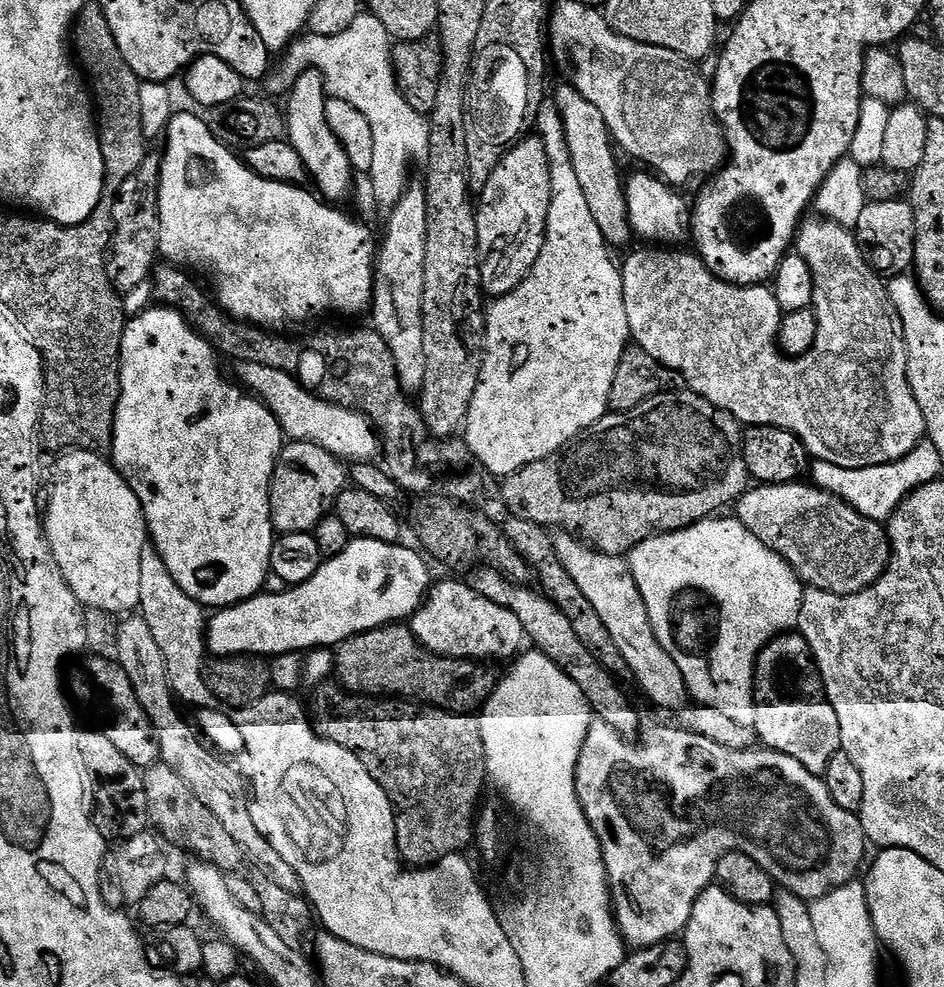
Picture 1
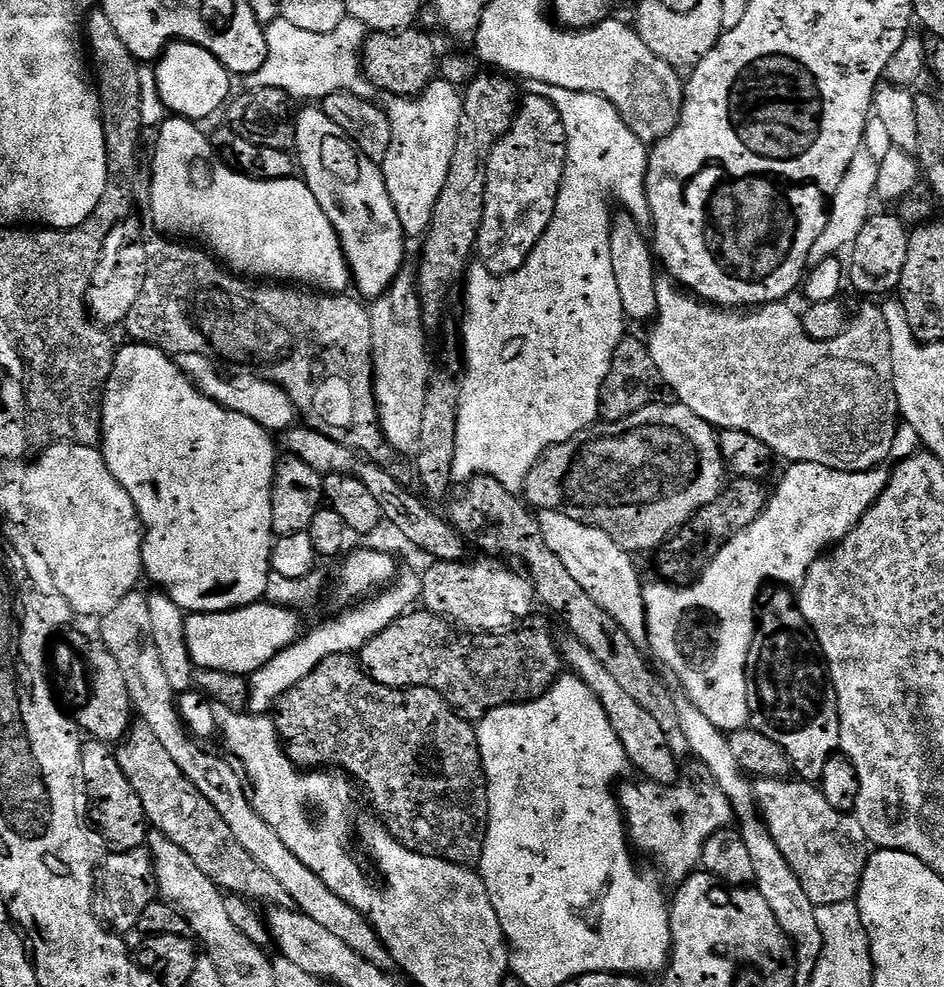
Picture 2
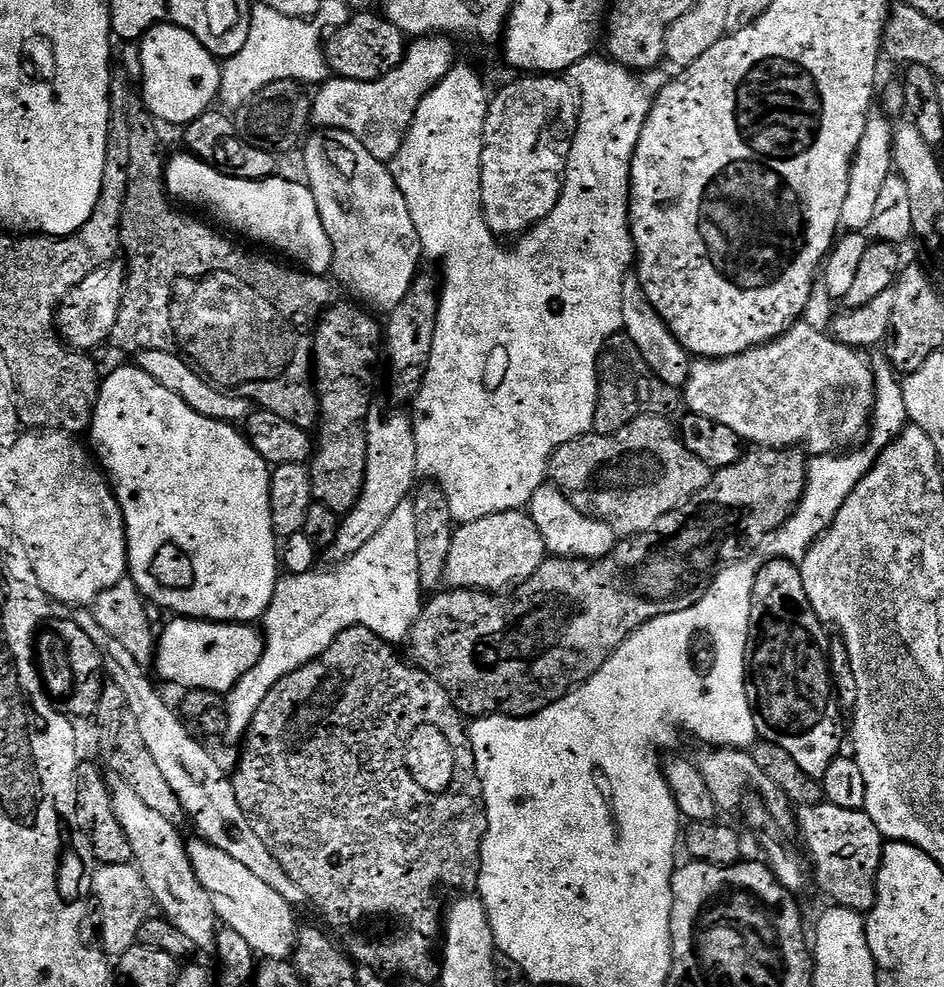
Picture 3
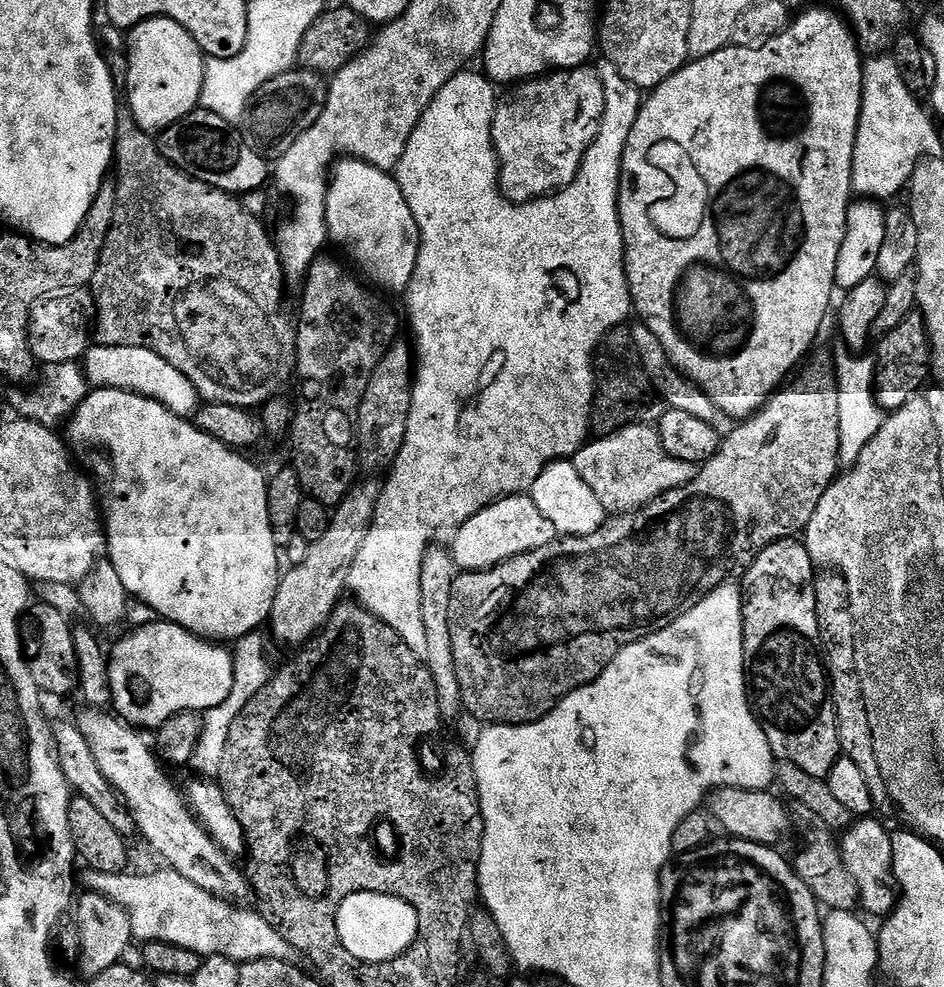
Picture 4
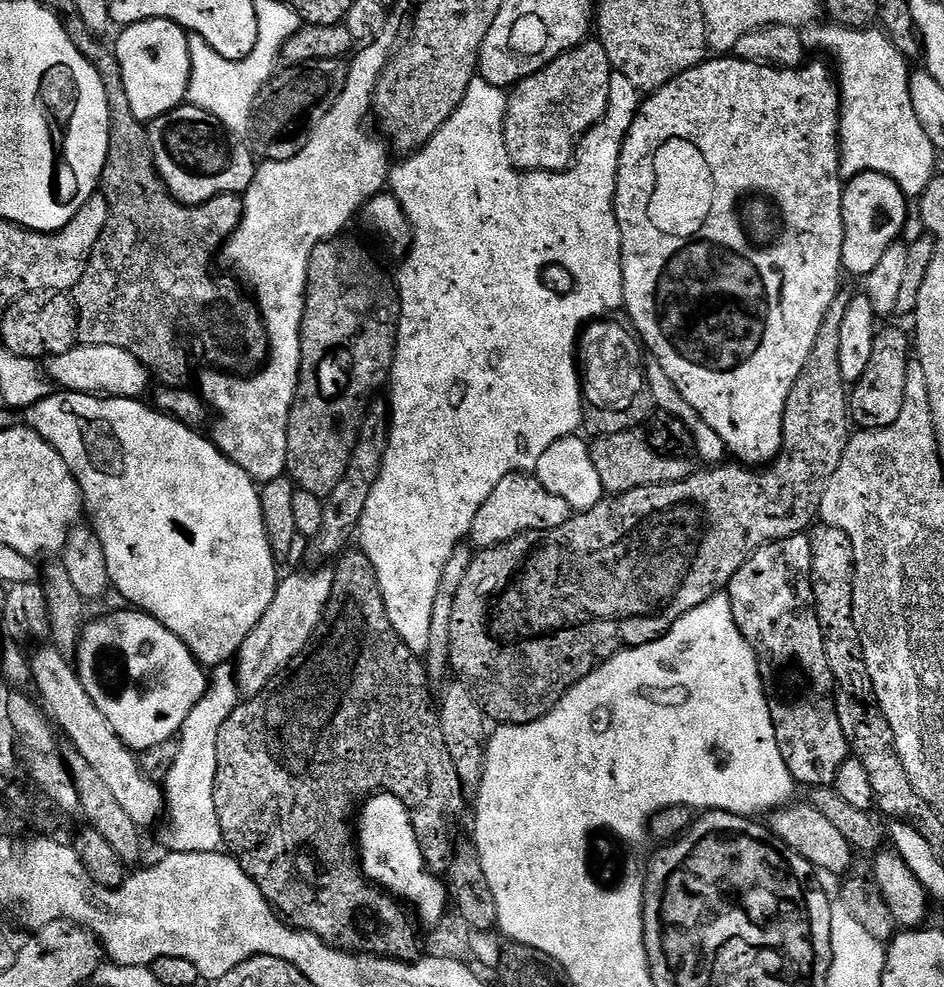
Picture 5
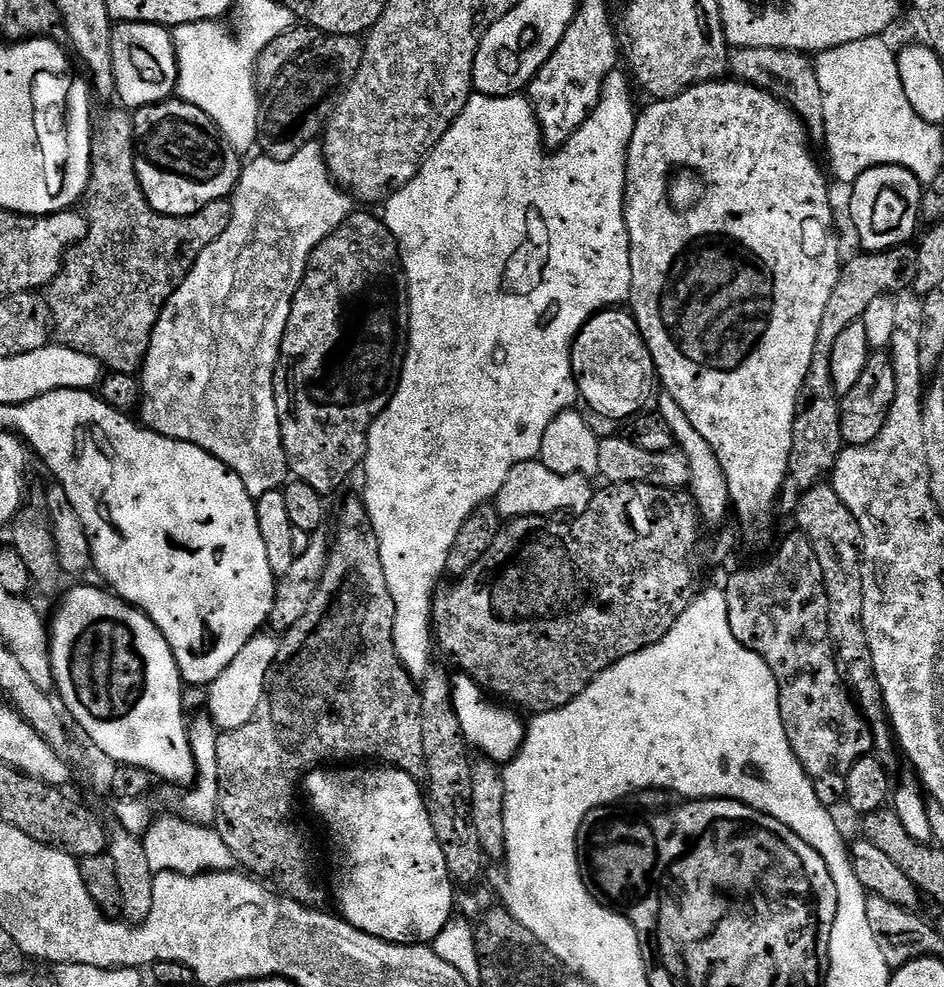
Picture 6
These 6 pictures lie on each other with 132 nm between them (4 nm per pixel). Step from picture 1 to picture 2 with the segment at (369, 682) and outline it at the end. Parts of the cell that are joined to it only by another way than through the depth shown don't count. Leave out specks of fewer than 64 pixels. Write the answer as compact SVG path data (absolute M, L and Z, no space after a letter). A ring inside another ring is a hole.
M409 610L405 612L400 619L396 620L390 626L386 626L386 630L382 630L382 634L370 638L370 642L360 649L358 659L364 671L368 673L368 676L374 678L374 682L378 682L382 686L390 686L391 688L429 688L438 694L442 694L442 698L445 702L455 710L463 720L478 722L487 712L493 712L496 708L501 708L507 704L524 704L527 700L537 700L543 692L548 691L562 675L562 661L557 637L555 635L552 637L544 628L520 626L515 630L509 630L499 634L476 634L471 637L473 639L472 644L467 644L467 642L460 637L463 635L442 617L435 616L433 612L427 610L416 611L417 610Z

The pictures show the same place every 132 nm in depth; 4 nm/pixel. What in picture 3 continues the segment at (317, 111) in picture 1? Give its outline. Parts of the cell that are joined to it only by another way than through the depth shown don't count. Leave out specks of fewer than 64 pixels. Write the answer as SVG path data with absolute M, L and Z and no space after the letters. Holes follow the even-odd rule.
M337 128L313 131L303 141L303 148L304 172L308 175L306 183L314 194L314 202L318 202L318 214L322 214L322 226L326 226L326 234L332 243L333 277L336 276L343 282L352 292L355 301L367 307L391 310L409 292L419 271L418 264L423 257L418 230L414 230L414 218L410 218L406 198L402 198L394 182L391 167L374 158L370 150L366 150L366 146L362 146L358 138L354 138L354 134Z

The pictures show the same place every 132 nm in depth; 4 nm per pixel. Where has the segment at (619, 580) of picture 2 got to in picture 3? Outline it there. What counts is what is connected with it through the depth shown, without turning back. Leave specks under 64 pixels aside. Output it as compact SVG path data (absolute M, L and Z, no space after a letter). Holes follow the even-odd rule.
M545 482L541 488L534 490L530 515L542 534L545 549L553 557L599 560L601 556L607 556L618 543L616 532L610 530L606 522L595 520L592 516L579 512L566 498L564 491L551 482Z

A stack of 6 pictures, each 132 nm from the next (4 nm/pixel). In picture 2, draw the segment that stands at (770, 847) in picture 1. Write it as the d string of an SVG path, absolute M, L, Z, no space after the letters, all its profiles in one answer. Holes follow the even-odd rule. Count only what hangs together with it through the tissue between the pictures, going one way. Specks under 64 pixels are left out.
M799 778L757 779L754 791L759 815L782 850L782 858L798 874L806 898L817 906L855 901L870 855L868 839L855 815L834 810L815 783ZM651 782L639 783L621 783L618 788L618 803L620 811L624 814L626 835L637 853L640 851L644 856L652 856L653 862L660 867L659 875L665 881L668 879L672 886L679 886L686 877L697 871L702 850L706 846L706 838L710 838L710 834L714 834L719 828L729 827L733 823L732 807L726 794L722 794L722 790L711 782L705 784L677 782L671 786Z

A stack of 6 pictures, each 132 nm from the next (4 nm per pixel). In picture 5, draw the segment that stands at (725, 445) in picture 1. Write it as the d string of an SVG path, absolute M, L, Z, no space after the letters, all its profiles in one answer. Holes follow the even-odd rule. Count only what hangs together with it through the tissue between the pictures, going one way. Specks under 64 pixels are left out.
M635 431L601 436L591 441L594 466L598 470L598 478L602 478L605 493L619 494L638 490L642 486L658 486L673 484L690 478L694 471L691 459L682 456L663 456L648 445L647 439Z

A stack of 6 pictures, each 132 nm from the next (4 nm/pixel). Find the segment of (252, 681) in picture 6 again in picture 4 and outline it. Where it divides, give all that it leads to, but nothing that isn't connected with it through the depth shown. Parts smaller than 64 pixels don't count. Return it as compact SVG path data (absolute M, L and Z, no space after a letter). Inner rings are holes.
M364 479L353 484L348 496L336 505L330 530L326 530L318 542L309 544L302 564L289 567L281 575L270 617L272 636L278 643L307 644L328 623L333 610L341 603L343 596L340 595L348 588L348 571L352 569L354 558L358 558L358 550L362 550L362 542L366 542L382 487L379 479Z

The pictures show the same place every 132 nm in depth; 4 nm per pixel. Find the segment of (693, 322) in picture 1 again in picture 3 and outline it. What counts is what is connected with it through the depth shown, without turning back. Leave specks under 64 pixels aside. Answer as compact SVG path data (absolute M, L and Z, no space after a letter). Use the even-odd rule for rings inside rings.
M797 322L791 328L785 330L778 339L772 340L768 344L760 344L758 347L746 350L737 356L693 359L688 381L682 389L682 400L688 412L702 414L714 422L722 422L722 426L730 426L730 430L734 430L734 434L738 434L741 441L748 443L749 440L749 445L761 448L796 448L797 446L803 446L812 456L840 454L853 446L859 445L865 439L866 429L869 427L870 417L876 406L876 387L874 386L876 376L872 372L871 363L865 357L863 360L860 356L863 355L857 349L839 344L832 339L831 335L814 330L814 326Z

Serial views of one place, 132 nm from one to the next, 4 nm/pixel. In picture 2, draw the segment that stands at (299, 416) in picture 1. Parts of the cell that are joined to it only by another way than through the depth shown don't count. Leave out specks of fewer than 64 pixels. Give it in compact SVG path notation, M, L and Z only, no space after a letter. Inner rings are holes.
M182 354L175 357L175 362L192 379L192 385L203 396L218 402L218 406L222 406L226 410L234 410L238 414L246 414L246 418L254 418L254 422L258 422L258 426L262 426L268 432L283 434L297 423L296 407L274 382L266 382L261 376L247 370L236 374L240 376L227 376L223 372L225 369L213 357L202 354Z

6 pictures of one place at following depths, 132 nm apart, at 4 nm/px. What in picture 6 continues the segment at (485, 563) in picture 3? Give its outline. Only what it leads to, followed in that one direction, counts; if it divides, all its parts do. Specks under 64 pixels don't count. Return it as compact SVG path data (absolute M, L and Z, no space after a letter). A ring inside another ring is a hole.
M539 459L527 460L510 474L506 474L506 482L502 482L502 490L498 490L494 507L501 517L515 518L518 516L555 517L556 512L569 512L569 517L575 518L584 513L590 506L594 495L593 481L586 476L563 476L554 474Z

